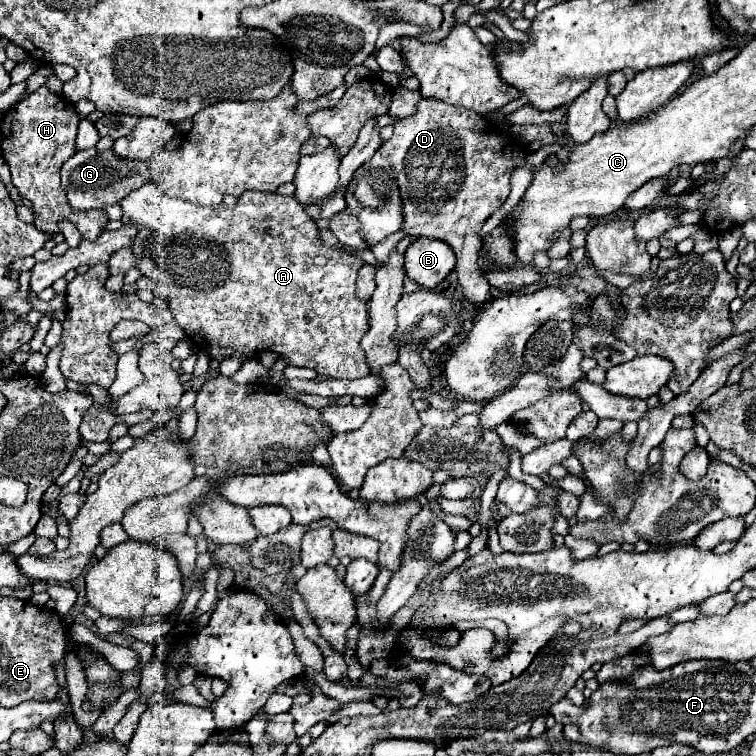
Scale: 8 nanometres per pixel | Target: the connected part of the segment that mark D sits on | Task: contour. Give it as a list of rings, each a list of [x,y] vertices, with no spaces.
[[[424,98],[418,102],[416,112],[408,118],[394,122],[394,136],[384,142],[382,154],[390,158],[392,168],[396,172],[398,190],[404,200],[404,228],[412,236],[438,238],[454,248],[456,254],[456,276],[464,290],[464,296],[476,306],[482,308],[490,300],[490,284],[484,280],[480,272],[480,248],[482,238],[478,230],[482,222],[492,216],[510,194],[510,174],[514,168],[524,166],[528,162],[528,152],[524,144],[512,138],[508,132],[494,128],[492,122],[470,112],[466,108],[456,108],[446,102]]]

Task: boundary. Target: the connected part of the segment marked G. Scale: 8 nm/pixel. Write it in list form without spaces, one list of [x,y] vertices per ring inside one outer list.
[[[88,148],[82,152],[76,152],[61,169],[61,186],[66,192],[70,208],[76,212],[80,210],[92,210],[102,208],[106,204],[116,204],[122,200],[130,190],[140,188],[146,180],[152,178],[152,168],[146,162],[136,160],[122,160],[114,156],[110,150],[98,152],[96,148]]]

